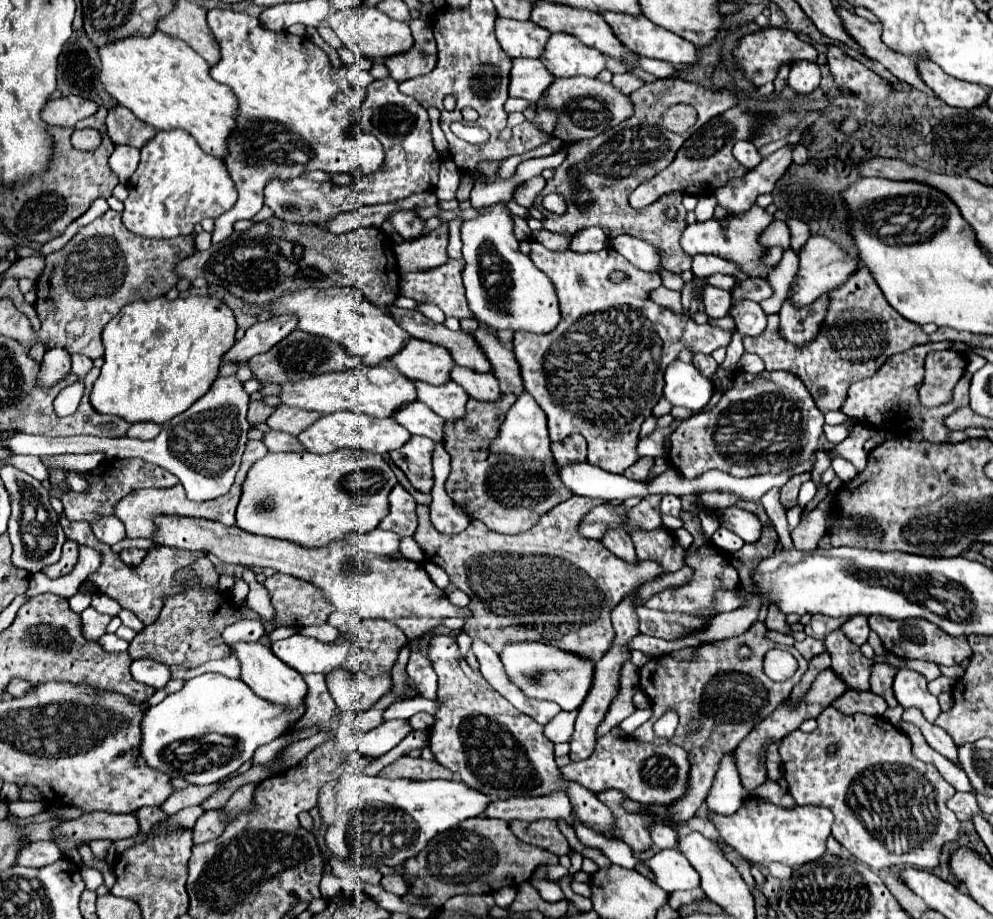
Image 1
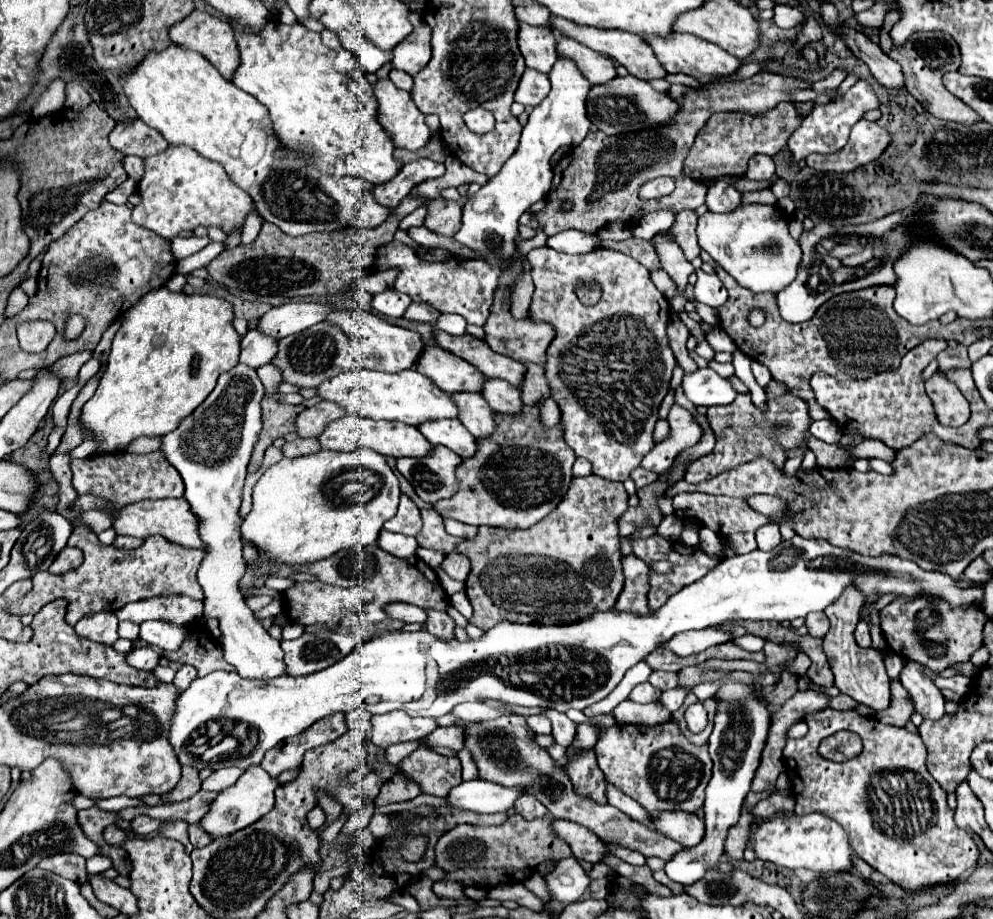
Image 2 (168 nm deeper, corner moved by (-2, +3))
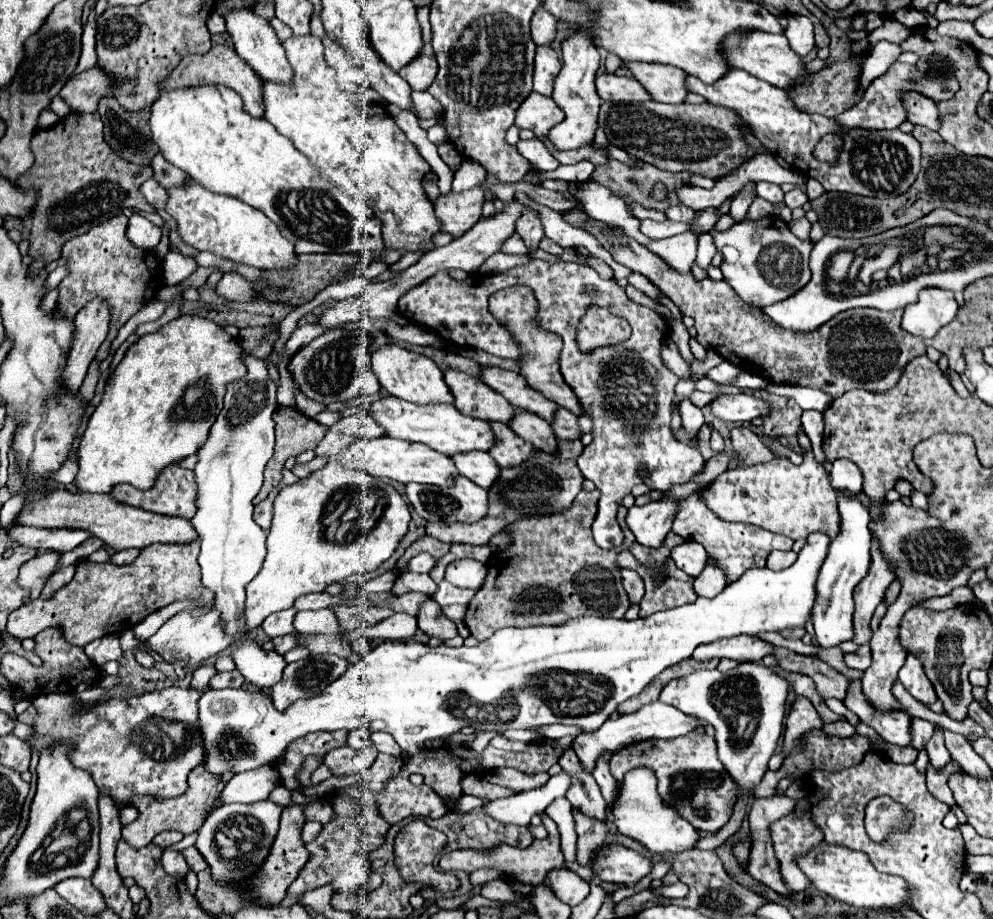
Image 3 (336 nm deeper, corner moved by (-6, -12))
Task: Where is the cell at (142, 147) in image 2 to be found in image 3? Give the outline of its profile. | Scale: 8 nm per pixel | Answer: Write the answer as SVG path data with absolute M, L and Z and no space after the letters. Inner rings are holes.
M161 154L153 158L153 176L157 178L157 182L163 186L163 188L179 188L179 186L185 186L189 176L185 172L181 172L177 166L169 164Z

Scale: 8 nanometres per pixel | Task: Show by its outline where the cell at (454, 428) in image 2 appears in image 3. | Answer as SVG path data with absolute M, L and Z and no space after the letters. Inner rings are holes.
M467 452L461 456L453 456L453 462L457 464L461 476L469 478L471 482L485 490L489 490L499 476L497 462L485 452Z

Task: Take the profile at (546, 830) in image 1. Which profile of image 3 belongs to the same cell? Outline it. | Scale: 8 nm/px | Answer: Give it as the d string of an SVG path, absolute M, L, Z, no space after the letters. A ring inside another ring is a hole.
M613 848L605 860L601 860L601 880L613 884L633 886L641 878L645 878L653 868L651 856L629 848Z

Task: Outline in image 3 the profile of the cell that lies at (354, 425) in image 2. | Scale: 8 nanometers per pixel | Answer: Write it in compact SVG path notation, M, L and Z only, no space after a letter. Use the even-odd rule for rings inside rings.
M377 438L377 440L359 440L353 442L341 456L337 456L341 464L351 466L355 470L365 470L367 474L375 478L389 478L399 484L431 484L431 486L453 486L455 478L459 476L453 460L427 444L421 442L407 442L407 440L395 440L395 438Z

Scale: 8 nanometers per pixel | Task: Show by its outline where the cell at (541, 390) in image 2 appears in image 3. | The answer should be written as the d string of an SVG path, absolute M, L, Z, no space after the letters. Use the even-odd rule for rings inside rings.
M559 408L557 410L557 416L555 416L551 428L555 430L555 434L561 440L579 440L581 438L581 430L579 430L579 424L577 424L577 416L571 414L565 408Z

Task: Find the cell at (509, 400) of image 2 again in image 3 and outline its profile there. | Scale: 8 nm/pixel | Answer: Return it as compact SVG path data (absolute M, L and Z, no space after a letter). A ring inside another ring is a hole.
M519 410L509 426L519 438L535 444L539 450L543 450L547 454L553 454L559 448L557 436L555 436L551 424L547 420L541 420L541 416Z

